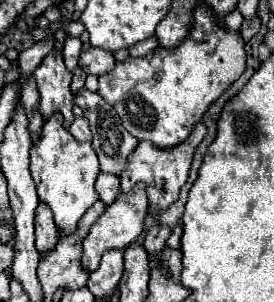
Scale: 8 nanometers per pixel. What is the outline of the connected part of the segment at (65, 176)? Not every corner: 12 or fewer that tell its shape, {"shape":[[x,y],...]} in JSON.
{"shape":[[53,113],[31,147],[39,199],[61,235],[99,199],[99,161]]}

